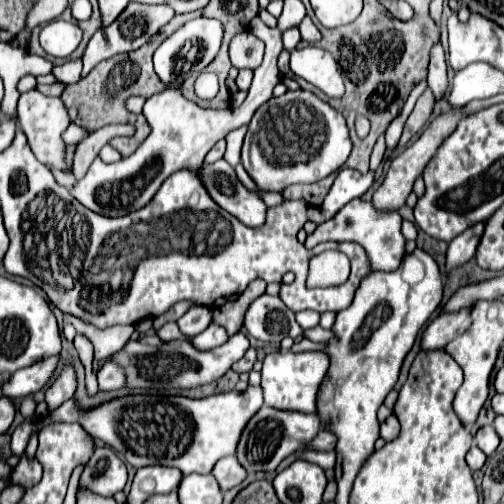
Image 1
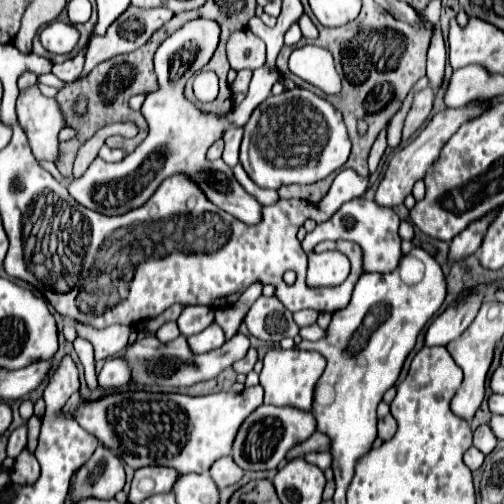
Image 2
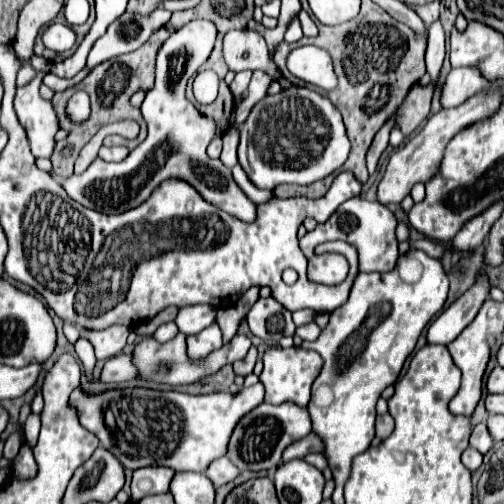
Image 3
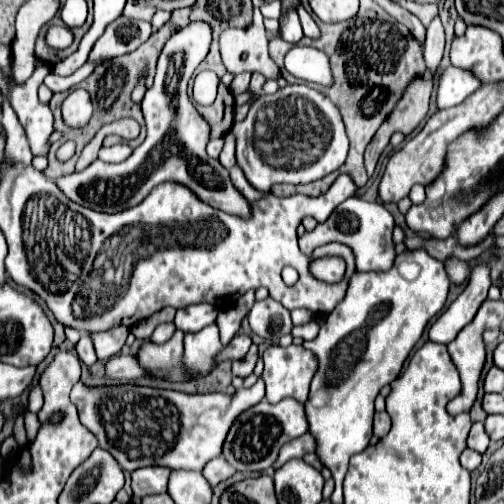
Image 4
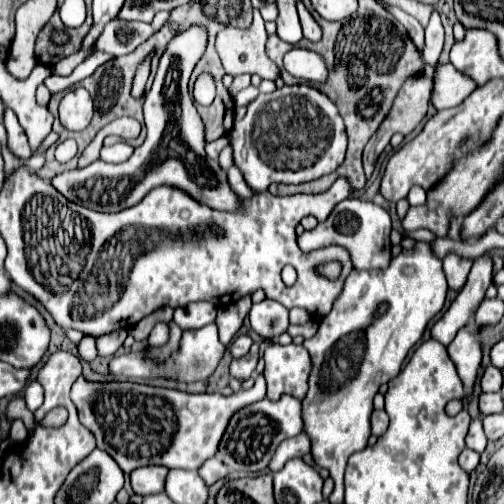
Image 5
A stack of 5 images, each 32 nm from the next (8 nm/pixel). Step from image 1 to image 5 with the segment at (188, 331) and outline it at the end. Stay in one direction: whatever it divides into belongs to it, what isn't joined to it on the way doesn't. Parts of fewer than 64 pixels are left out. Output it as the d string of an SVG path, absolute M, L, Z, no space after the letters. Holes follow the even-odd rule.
M196 302L174 310L174 322L182 330L198 330L206 324L212 324L214 320L216 320L216 308L212 304Z

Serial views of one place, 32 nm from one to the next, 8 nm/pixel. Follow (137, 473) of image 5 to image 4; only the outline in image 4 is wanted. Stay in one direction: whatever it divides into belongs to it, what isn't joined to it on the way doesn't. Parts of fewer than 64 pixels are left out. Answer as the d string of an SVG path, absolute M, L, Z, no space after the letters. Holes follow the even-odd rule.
M148 466L148 468L138 468L132 472L132 492L136 498L144 498L148 494L162 494L168 490L168 478L170 478L168 468L162 466Z

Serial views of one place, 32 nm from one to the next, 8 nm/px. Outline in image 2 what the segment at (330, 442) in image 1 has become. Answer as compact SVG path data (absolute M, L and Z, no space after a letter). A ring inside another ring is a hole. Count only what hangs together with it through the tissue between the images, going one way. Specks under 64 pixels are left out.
M316 432L306 444L300 444L300 448L294 448L288 458L296 458L296 456L304 456L306 452L328 452L330 450L330 438L322 432Z

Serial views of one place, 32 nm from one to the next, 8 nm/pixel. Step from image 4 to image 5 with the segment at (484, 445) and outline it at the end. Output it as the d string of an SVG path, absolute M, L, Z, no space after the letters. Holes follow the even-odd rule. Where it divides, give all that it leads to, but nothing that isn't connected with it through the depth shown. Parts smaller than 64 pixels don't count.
M472 420L470 430L468 430L468 436L466 436L466 446L470 450L476 450L478 454L482 454L486 450L488 438L486 438L486 434L482 430L482 422L480 420Z

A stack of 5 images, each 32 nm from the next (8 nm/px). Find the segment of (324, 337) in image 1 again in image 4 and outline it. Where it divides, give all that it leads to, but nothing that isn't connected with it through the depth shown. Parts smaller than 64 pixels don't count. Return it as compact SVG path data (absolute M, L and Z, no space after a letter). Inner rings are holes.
M312 320L312 322L304 324L304 326L294 326L292 336L300 336L302 340L314 340L316 334L318 334L318 330L320 330L320 326Z

